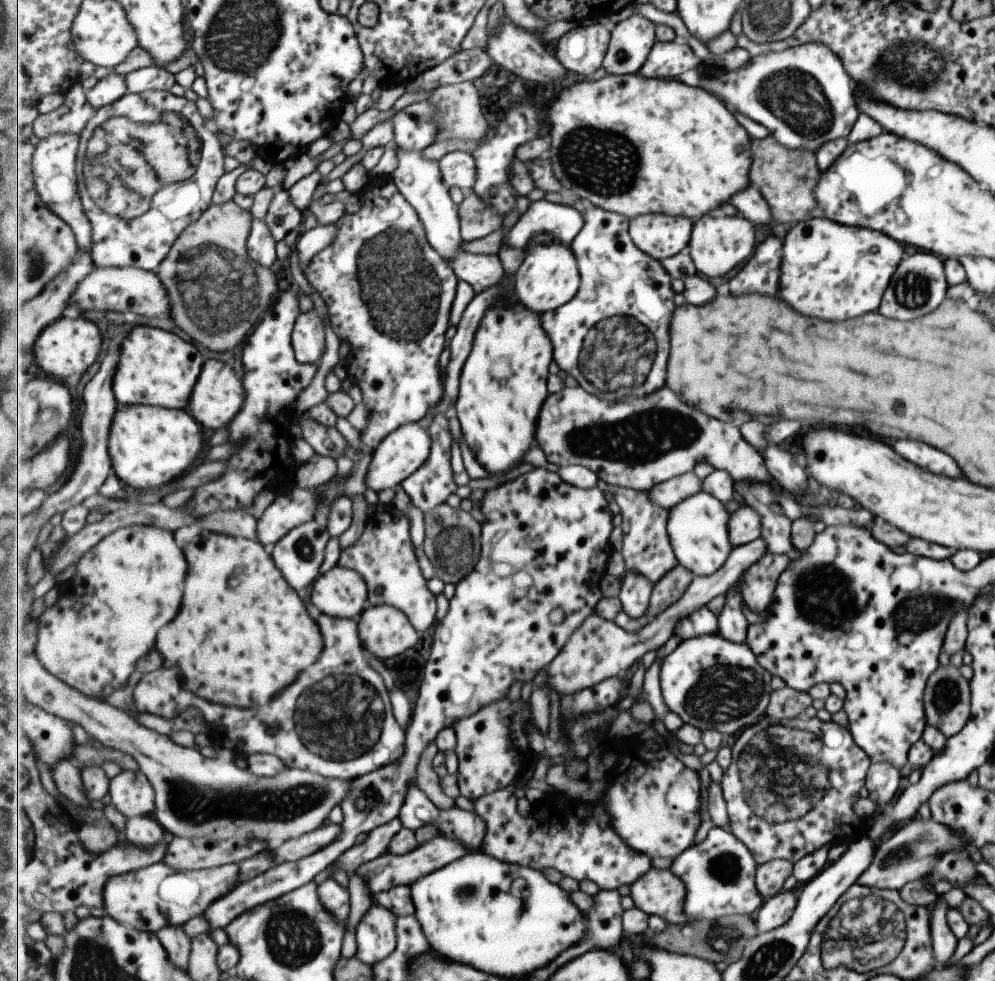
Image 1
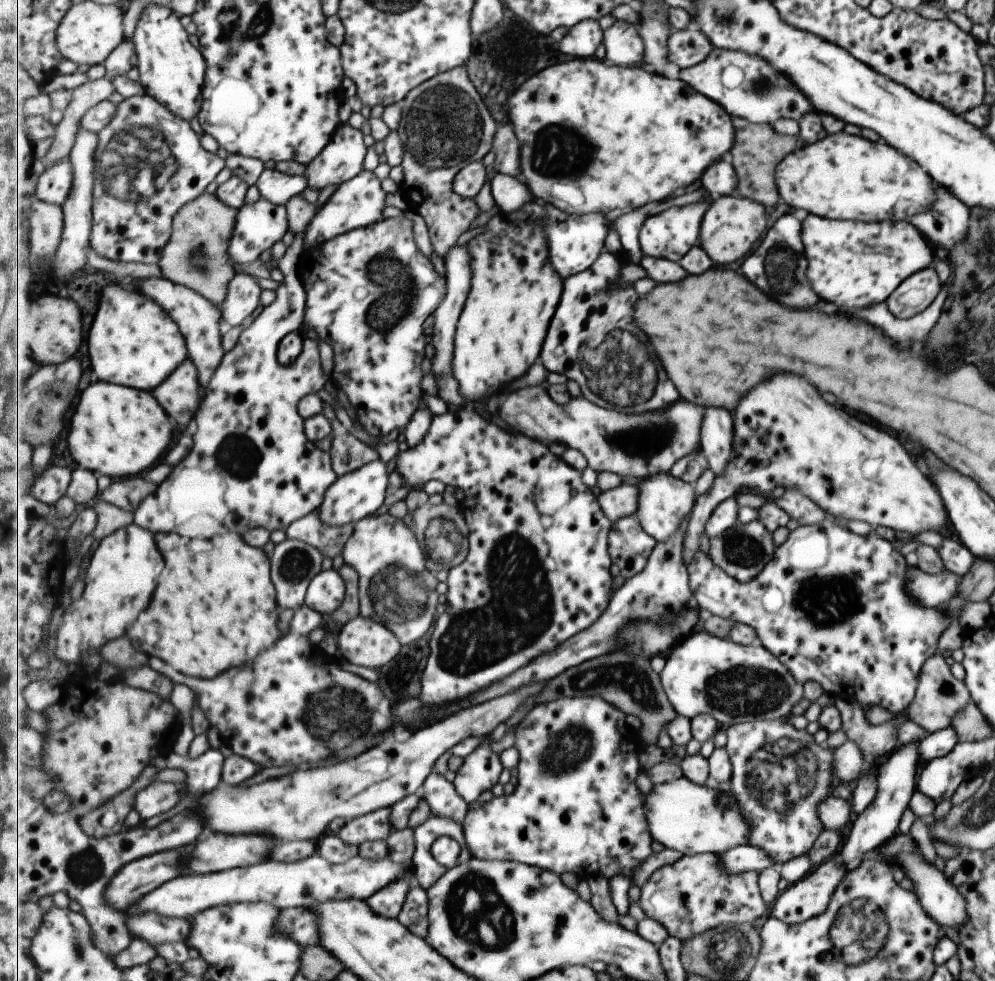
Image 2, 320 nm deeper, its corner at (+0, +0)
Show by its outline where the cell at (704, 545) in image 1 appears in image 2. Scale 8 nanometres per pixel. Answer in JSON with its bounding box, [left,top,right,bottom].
[635,472,698,542]

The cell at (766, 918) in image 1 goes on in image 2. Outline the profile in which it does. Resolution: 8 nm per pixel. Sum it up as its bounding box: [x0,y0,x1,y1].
[772,856,846,925]

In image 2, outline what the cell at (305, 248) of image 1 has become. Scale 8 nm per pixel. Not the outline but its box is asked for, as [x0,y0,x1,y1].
[135,230,338,540]

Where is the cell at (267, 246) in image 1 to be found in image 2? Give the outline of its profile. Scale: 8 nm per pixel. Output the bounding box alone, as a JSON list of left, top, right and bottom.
[221,274,262,328]

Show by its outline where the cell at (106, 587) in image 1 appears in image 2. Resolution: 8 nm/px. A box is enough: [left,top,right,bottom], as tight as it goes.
[45,522,165,669]

